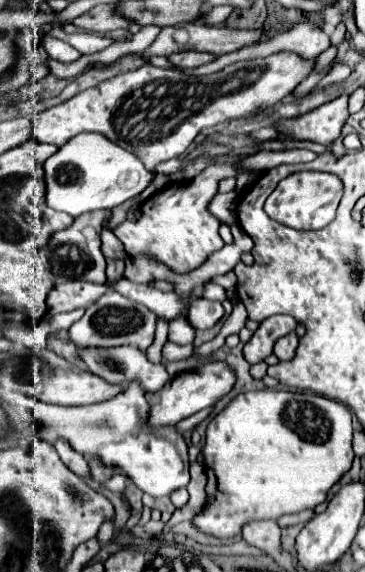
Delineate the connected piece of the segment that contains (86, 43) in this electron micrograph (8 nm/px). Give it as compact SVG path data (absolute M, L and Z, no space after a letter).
M54 28L50 32L54 38L58 40L64 40L68 44L72 44L78 52L82 54L96 54L104 48L108 48L114 40L112 38L104 38L104 36L98 36L98 34L86 34L86 32L74 32L74 34L66 34L64 30L60 28Z

